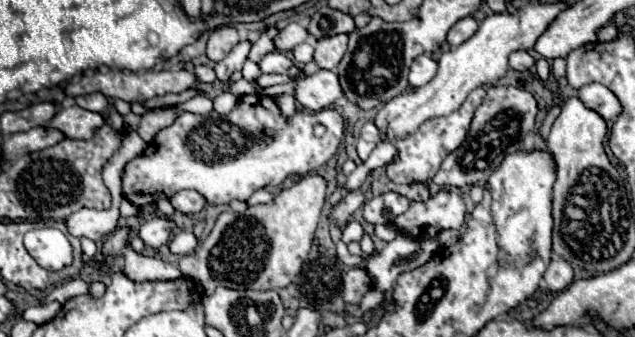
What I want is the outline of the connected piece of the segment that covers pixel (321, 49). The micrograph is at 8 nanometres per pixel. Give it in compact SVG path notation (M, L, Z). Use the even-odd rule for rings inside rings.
M332 35L320 39L316 43L316 53L314 53L316 65L320 69L336 69L336 65L346 53L346 45L348 45L348 35Z

